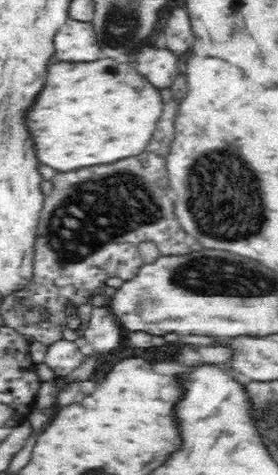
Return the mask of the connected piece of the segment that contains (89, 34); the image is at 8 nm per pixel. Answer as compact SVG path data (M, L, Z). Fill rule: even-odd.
M69 22L59 30L55 38L56 56L63 62L93 62L101 56L98 37L89 22Z

